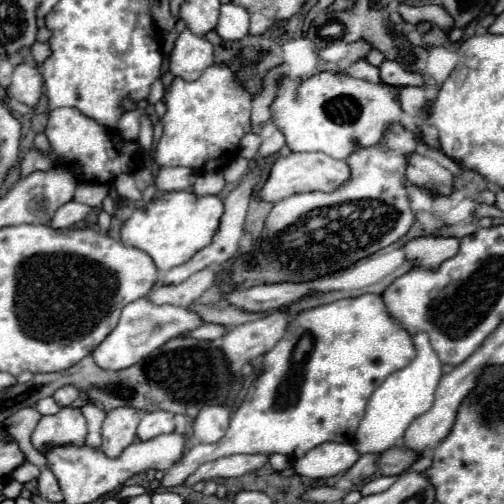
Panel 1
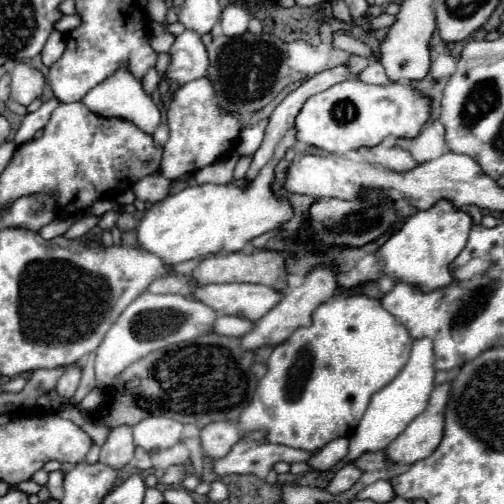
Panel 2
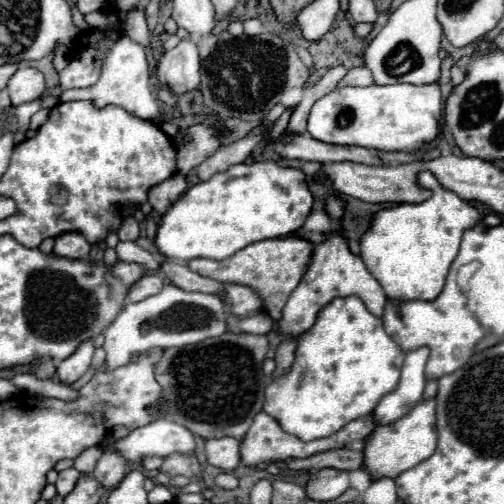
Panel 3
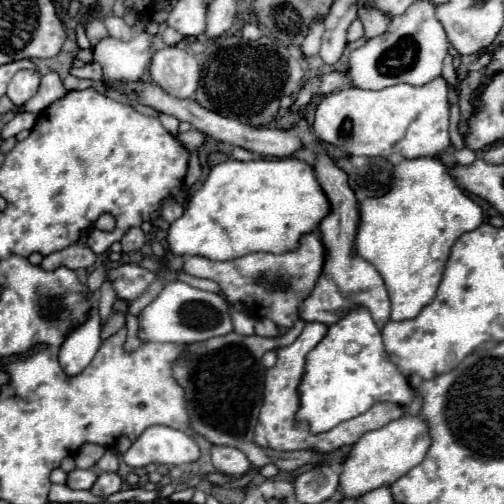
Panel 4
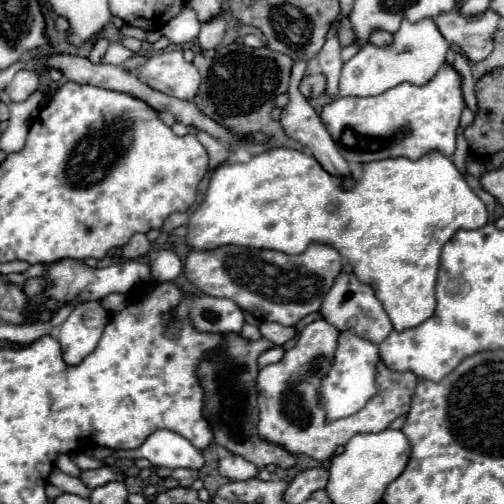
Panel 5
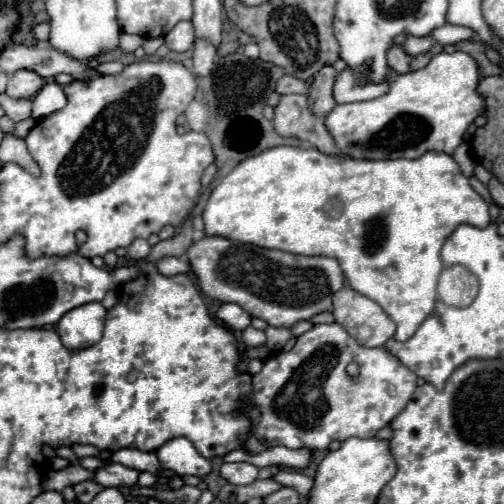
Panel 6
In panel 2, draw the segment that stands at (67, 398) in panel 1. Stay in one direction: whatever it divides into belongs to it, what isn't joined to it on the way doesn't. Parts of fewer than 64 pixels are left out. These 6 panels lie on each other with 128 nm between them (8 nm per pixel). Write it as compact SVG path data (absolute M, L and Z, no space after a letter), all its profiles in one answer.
M66 366L66 368L64 368L64 376L58 380L56 392L58 392L62 398L72 398L74 392L76 392L76 388L78 388L80 376L82 376L82 370L80 370L80 368Z

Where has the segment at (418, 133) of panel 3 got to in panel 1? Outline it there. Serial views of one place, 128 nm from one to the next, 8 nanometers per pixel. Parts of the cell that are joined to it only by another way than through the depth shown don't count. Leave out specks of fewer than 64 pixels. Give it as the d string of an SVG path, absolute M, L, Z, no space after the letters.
M318 72L306 80L282 76L278 88L282 92L270 106L272 122L284 134L286 146L292 152L318 150L332 158L348 158L356 148L354 142L360 146L378 144L384 130L390 124L398 124L402 118L396 92L380 84L352 78L346 72Z

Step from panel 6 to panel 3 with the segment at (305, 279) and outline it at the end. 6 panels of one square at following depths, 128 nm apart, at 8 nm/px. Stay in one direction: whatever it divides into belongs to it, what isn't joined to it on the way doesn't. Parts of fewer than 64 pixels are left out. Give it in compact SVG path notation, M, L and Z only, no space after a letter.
M290 236L290 238L274 238L274 240L262 240L256 244L250 244L236 252L230 258L224 260L208 260L208 258L194 258L190 260L190 270L214 278L218 282L234 282L234 284L246 284L260 292L264 300L264 310L272 320L280 318L280 310L290 296L290 292L298 286L302 274L308 268L310 262L310 244L302 238Z

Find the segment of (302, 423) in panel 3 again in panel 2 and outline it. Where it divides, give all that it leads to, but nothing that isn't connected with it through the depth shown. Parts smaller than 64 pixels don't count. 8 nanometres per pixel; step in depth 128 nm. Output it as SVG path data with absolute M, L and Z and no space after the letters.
M338 294L336 298L326 300L312 312L312 324L308 328L298 328L286 342L272 350L268 372L258 382L254 398L238 418L240 438L258 430L264 432L264 442L314 452L334 438L350 436L360 422L360 416L364 416L364 408L368 408L372 394L384 388L384 384L388 384L408 362L412 342L410 332L382 308L378 298Z

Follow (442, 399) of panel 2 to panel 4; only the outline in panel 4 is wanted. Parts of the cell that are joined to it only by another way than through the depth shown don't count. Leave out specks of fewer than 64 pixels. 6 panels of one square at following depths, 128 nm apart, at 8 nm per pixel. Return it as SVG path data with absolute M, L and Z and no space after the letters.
M410 414L392 420L380 430L366 432L352 446L346 462L342 464L338 492L346 498L360 498L370 490L394 484L400 476L404 476L408 470L412 470L416 464L424 460L430 444L432 438L428 432L428 424L420 416L410 416Z

